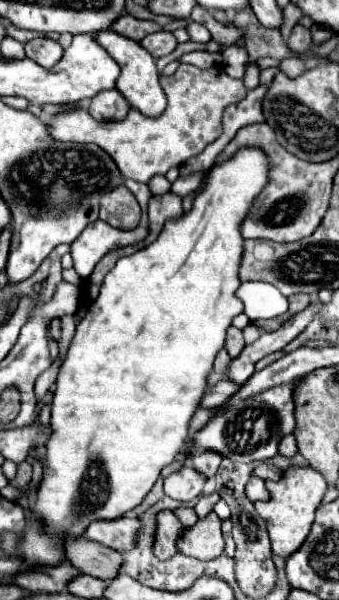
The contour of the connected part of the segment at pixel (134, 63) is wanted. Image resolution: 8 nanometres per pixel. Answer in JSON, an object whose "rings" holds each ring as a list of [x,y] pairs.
{"rings":[[[101,31],[101,33],[95,33],[97,41],[105,47],[105,51],[119,63],[121,67],[121,75],[117,79],[117,91],[127,99],[127,103],[137,109],[139,113],[147,115],[147,117],[159,117],[165,107],[167,107],[167,99],[165,99],[165,93],[159,85],[159,73],[157,73],[157,67],[155,67],[155,59],[149,51],[145,51],[137,41],[133,39],[127,39],[115,31]]]}

